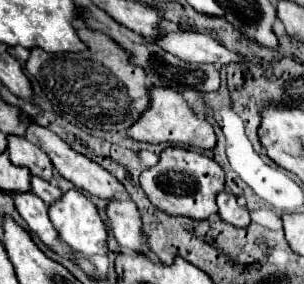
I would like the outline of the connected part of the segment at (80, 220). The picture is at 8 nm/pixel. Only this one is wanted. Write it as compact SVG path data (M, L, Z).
M69 190L59 200L55 200L55 204L49 206L49 218L51 218L59 238L67 246L71 246L73 250L77 250L85 256L107 254L107 228L105 228L105 222L101 220L99 210L95 208L95 204L89 198L85 198L79 190Z

